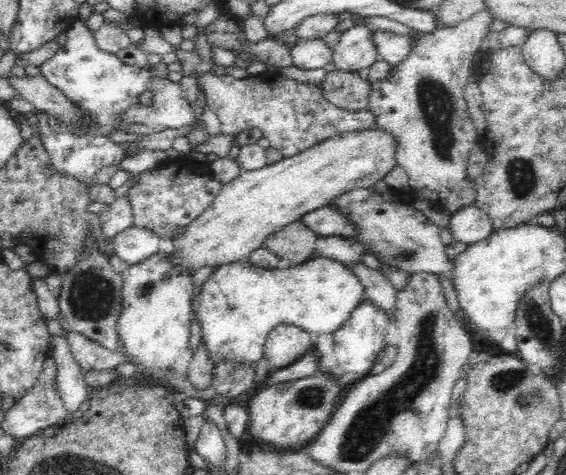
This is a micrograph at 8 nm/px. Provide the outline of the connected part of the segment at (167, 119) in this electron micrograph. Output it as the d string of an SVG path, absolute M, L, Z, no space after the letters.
M148 54L146 56L148 59L149 69L153 68L151 71L151 82L149 84L149 90L152 92L152 103L148 106L137 105L136 107L126 110L120 116L121 122L142 123L148 126L153 126L153 128L158 129L158 131L166 128L182 128L182 126L192 126L194 130L202 126L202 120L196 119L194 115L194 109L192 109L192 104L186 100L183 90L179 85L179 82L170 81L167 79L167 65L162 62L162 54Z

